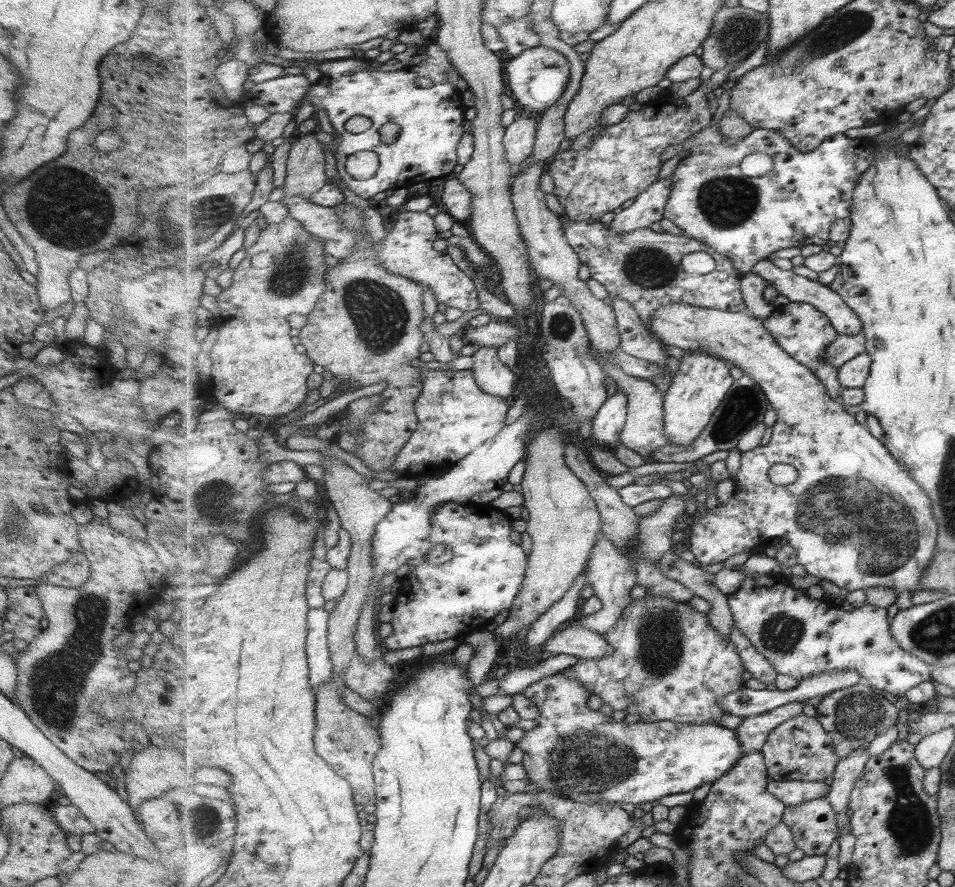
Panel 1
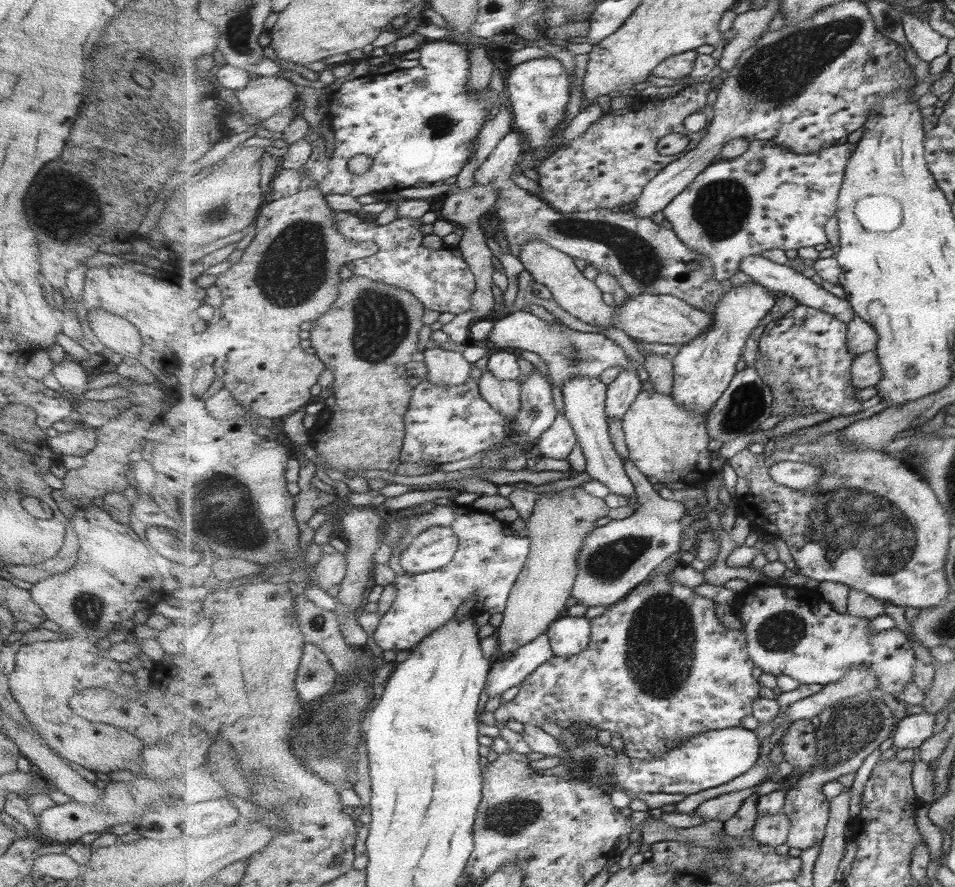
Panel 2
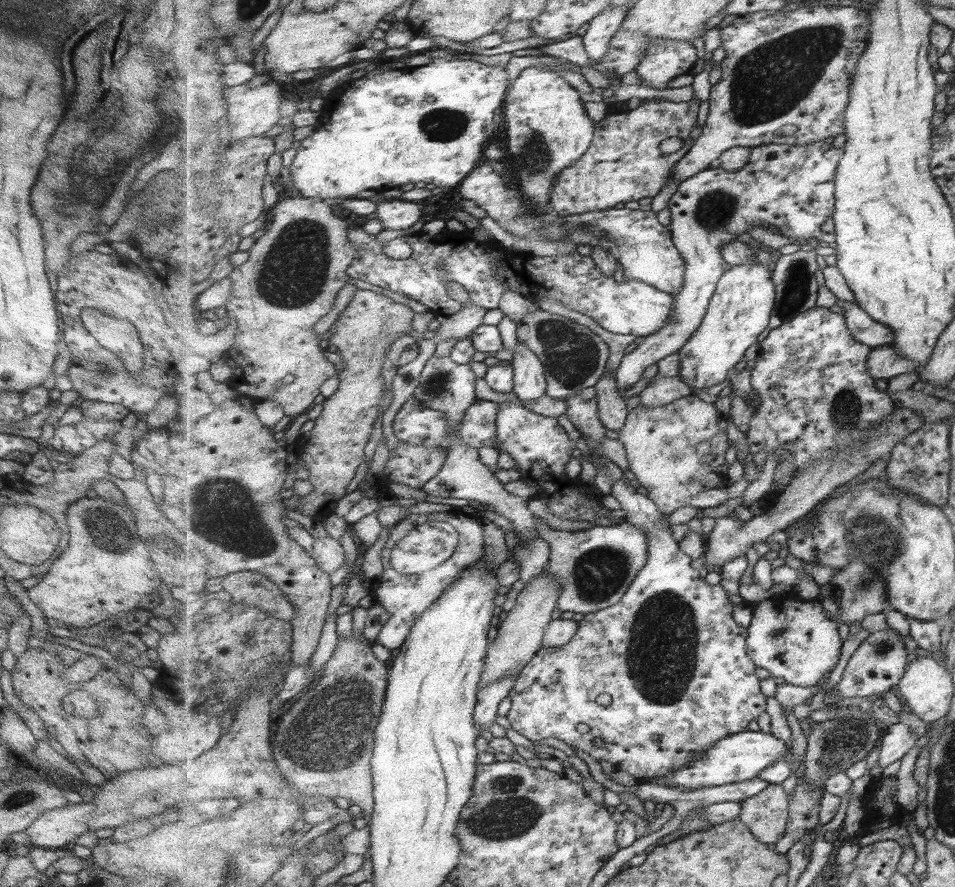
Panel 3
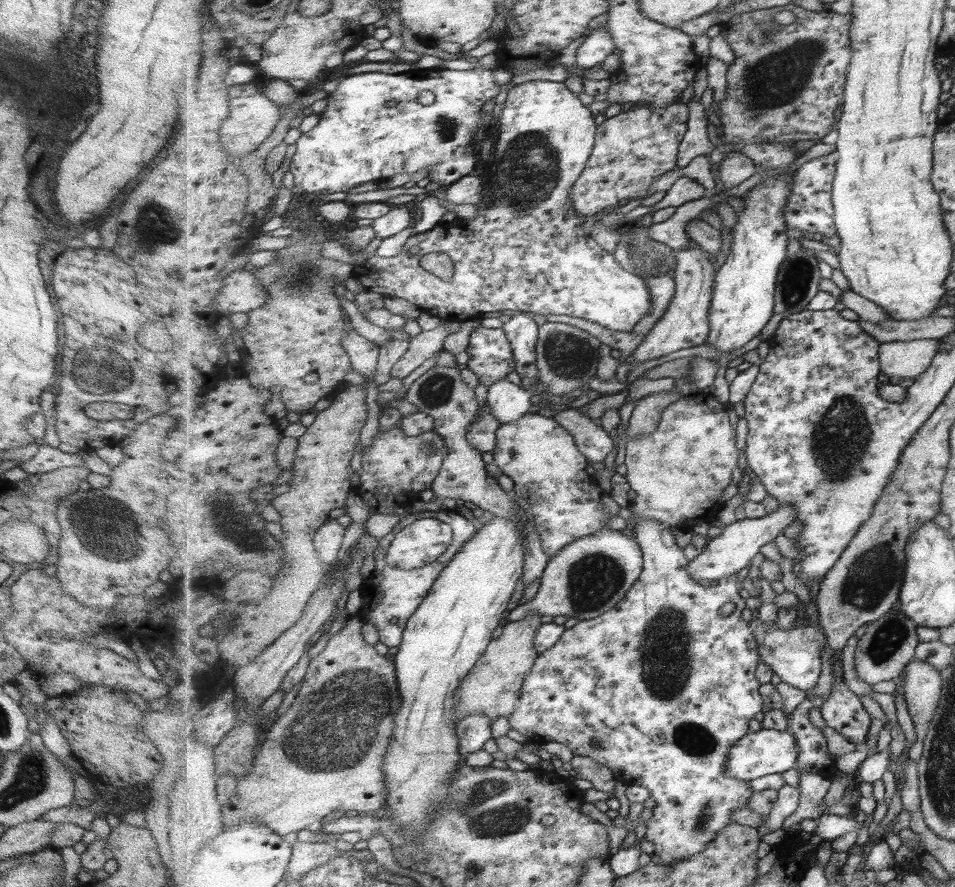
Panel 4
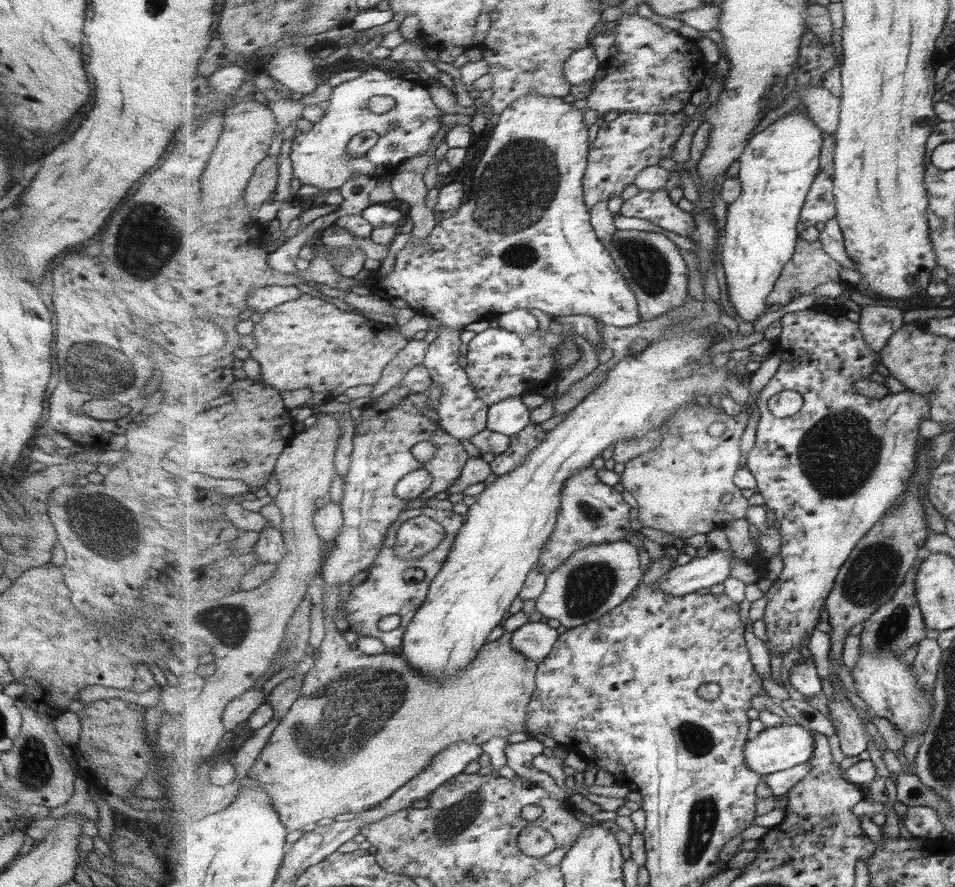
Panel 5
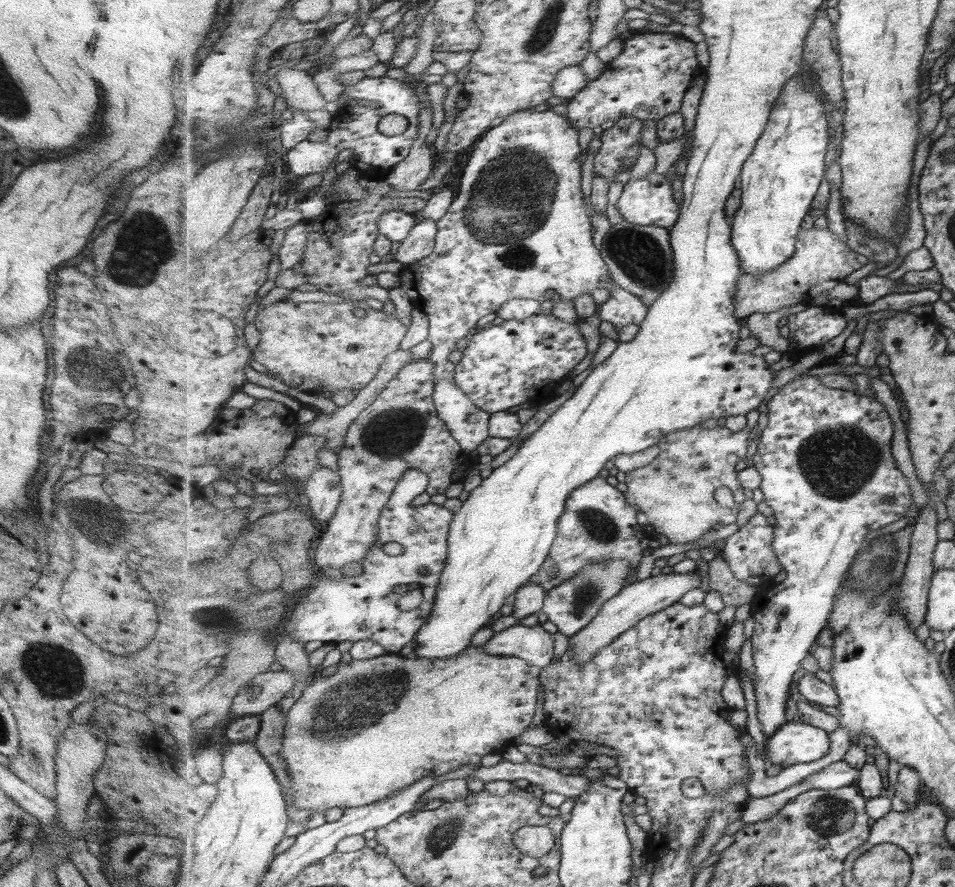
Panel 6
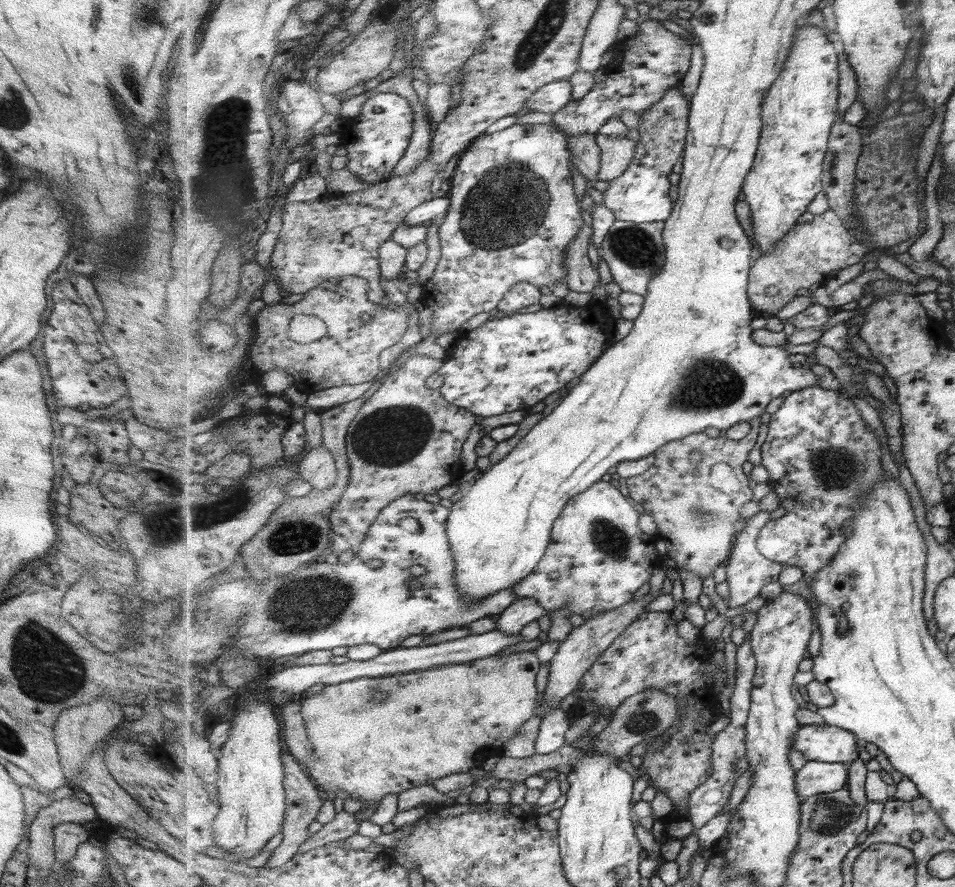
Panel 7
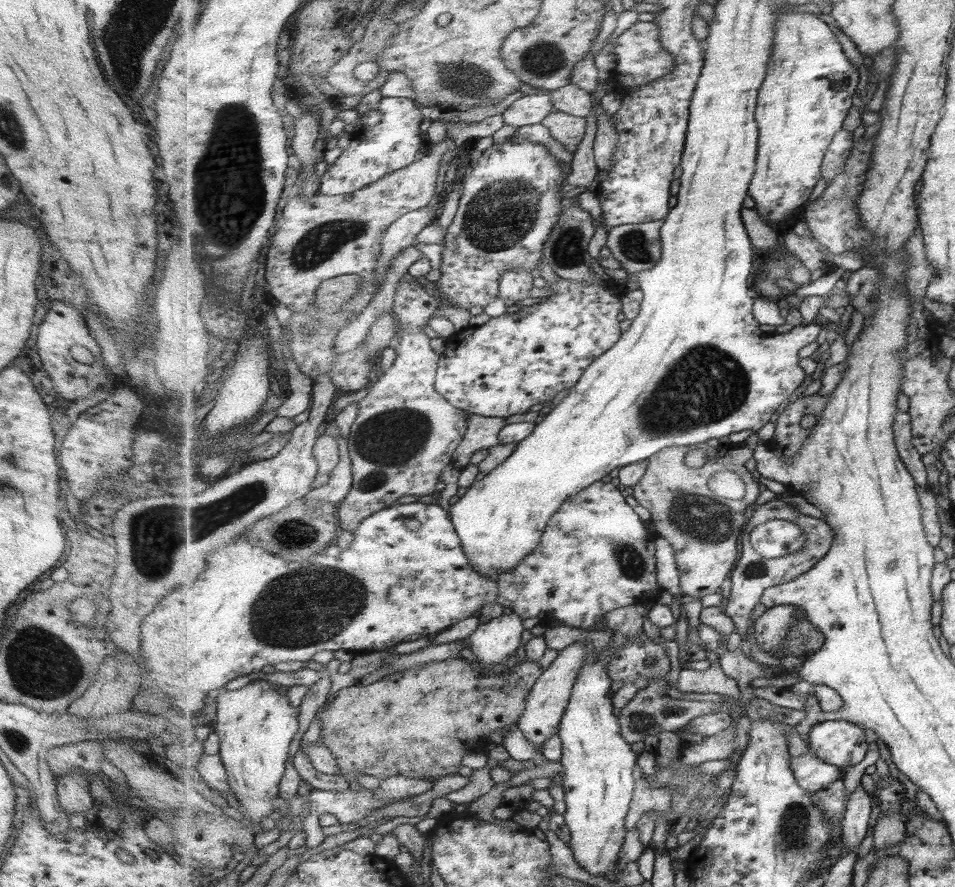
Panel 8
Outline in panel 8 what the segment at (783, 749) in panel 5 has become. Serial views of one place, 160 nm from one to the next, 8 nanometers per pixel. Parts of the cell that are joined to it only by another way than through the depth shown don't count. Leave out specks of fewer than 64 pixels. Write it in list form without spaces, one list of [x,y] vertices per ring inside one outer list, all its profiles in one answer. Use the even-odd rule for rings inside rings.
[[[825,720],[811,730],[808,745],[823,762],[846,768],[859,764],[867,750],[871,734],[845,720]]]

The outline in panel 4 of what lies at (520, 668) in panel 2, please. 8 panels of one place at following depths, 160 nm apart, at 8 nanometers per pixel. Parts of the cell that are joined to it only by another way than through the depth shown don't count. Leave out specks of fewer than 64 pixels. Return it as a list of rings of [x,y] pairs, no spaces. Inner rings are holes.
[[[474,713],[462,718],[458,724],[460,751],[467,756],[479,750],[493,738],[492,719],[485,713]]]

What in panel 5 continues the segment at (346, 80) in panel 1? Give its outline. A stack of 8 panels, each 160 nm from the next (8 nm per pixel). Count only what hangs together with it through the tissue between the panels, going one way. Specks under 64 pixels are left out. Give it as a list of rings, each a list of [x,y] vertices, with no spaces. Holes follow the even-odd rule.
[[[384,69],[362,72],[358,77],[334,87],[322,119],[314,124],[313,130],[294,137],[291,146],[293,176],[300,185],[333,190],[340,189],[349,173],[355,173],[358,168],[368,170],[377,178],[395,174],[405,160],[429,150],[433,136],[441,130],[442,114],[445,116],[427,83],[407,79],[407,74],[406,78],[405,75],[393,77]],[[373,96],[391,96],[396,105],[386,113],[376,114],[369,108],[369,100]],[[364,129],[378,133],[379,139],[362,160],[350,156],[347,146],[351,138]]]

